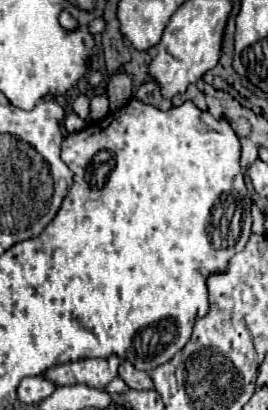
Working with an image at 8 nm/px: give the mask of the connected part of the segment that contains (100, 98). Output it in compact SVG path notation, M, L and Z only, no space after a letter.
M94 95L90 101L90 121L102 121L108 113L108 99L106 95Z

